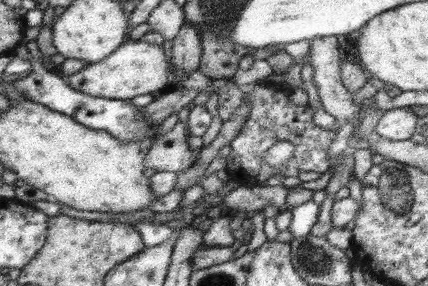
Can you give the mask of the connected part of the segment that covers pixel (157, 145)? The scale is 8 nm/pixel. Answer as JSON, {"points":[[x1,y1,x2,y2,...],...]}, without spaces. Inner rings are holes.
{"points":[[178,121,173,130,153,142,146,154,145,168,157,172,184,172,194,165,193,152,188,148,187,125]]}

